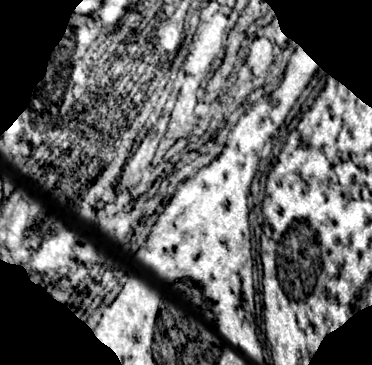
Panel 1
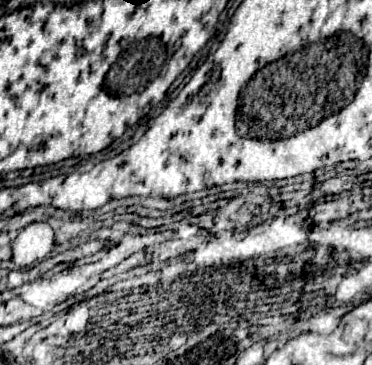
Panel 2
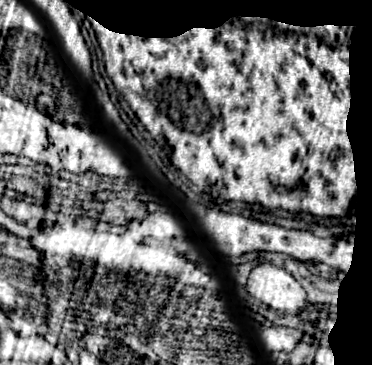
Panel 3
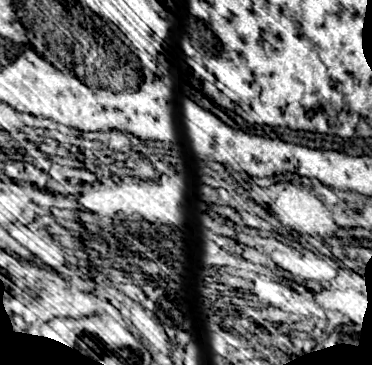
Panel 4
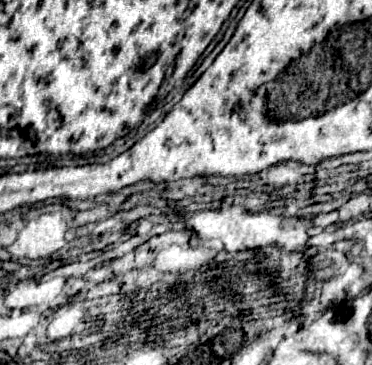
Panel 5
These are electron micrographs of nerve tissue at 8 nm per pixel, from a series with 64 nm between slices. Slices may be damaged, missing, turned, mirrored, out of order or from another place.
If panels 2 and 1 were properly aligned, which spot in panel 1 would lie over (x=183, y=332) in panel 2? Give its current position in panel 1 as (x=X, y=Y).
(x=79, y=104)

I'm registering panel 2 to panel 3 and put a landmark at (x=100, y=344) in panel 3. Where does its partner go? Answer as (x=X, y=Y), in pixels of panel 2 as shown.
(x=242, y=334)

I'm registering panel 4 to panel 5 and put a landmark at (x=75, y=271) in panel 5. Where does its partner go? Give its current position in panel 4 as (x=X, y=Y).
(x=263, y=244)

